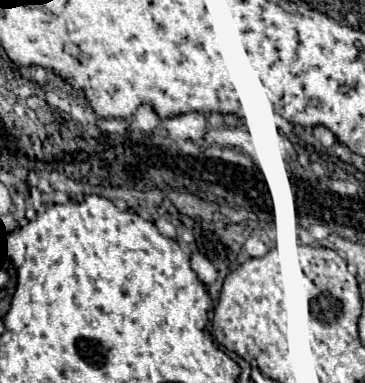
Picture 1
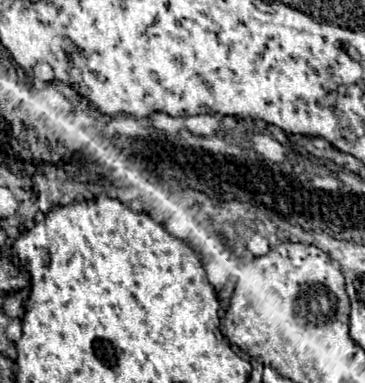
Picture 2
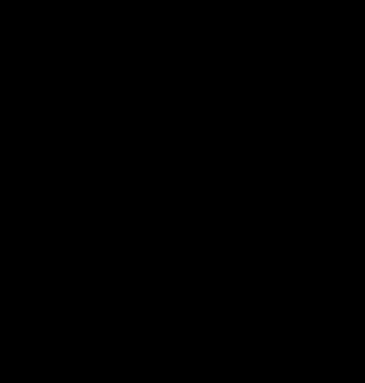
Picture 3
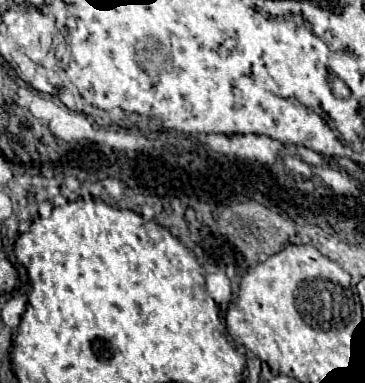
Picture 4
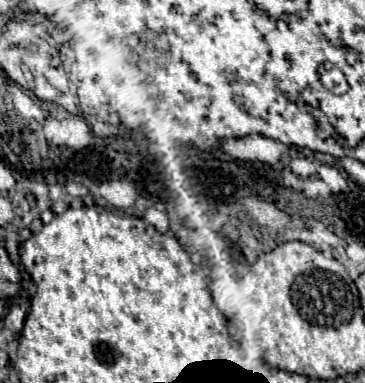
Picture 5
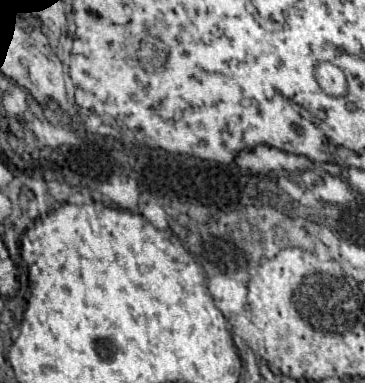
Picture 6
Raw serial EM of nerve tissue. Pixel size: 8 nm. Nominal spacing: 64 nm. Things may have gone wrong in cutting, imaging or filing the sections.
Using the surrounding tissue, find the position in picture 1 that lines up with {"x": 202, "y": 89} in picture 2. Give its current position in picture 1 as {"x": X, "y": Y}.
{"x": 193, "y": 93}

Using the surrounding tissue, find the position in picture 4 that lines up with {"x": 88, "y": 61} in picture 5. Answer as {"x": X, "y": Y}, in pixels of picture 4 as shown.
{"x": 84, "y": 57}

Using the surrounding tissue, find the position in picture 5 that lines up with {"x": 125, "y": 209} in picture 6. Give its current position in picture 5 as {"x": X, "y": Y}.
{"x": 127, "y": 214}

